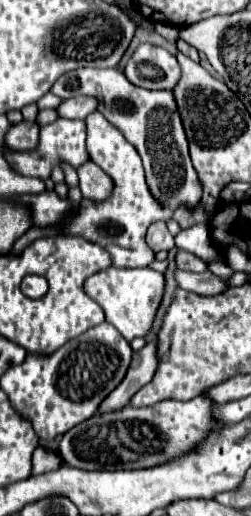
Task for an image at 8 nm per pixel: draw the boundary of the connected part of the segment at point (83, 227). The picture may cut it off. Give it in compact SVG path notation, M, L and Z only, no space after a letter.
M92 112L86 116L86 126L88 126L88 154L90 160L96 162L112 180L114 180L114 192L106 202L92 202L92 200L82 200L82 208L78 214L70 214L68 200L62 200L56 196L56 192L42 192L38 196L22 196L16 198L18 202L24 202L32 208L32 216L36 216L34 224L36 226L52 226L52 224L66 224L64 232L66 234L76 234L84 236L86 240L100 242L108 252L112 252L112 260L116 268L146 268L156 260L154 250L144 240L144 228L154 222L152 214L166 214L164 208L152 200L152 194L148 192L148 186L144 182L144 170L142 170L142 160L132 148L132 144L104 120L102 112Z

